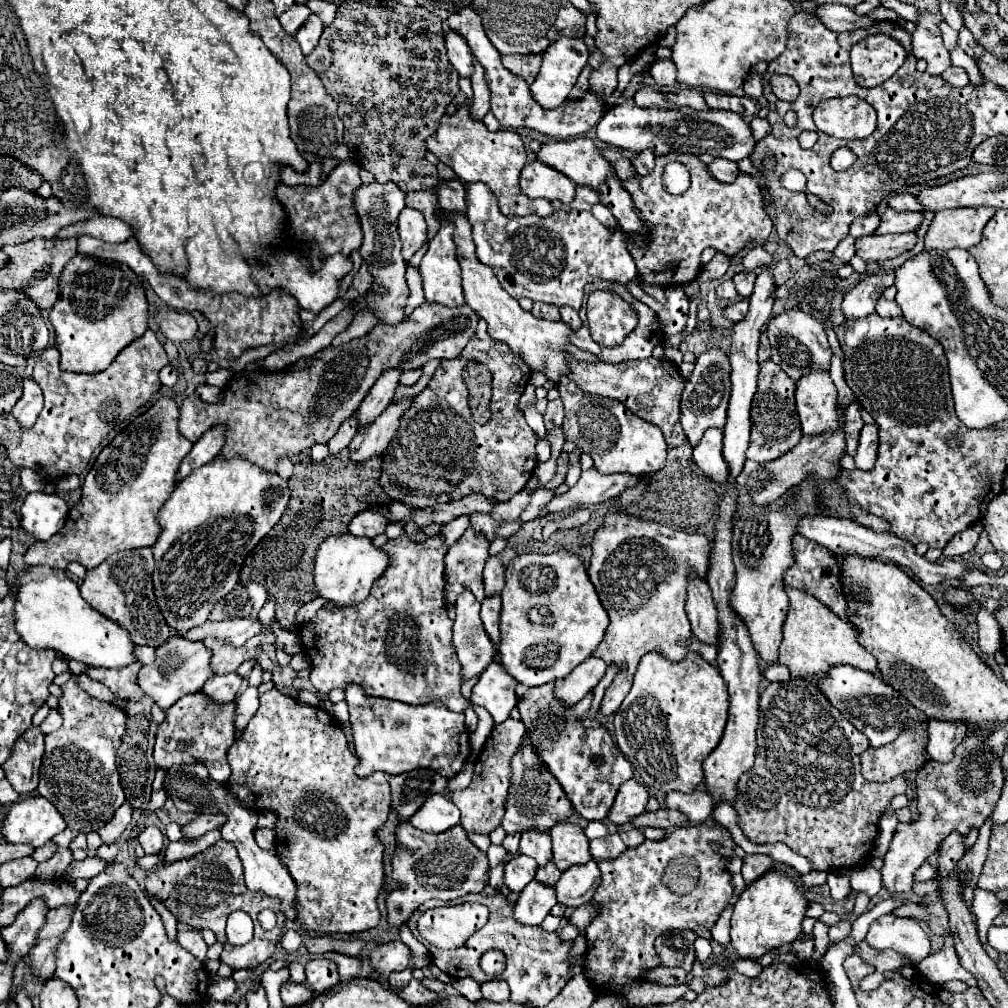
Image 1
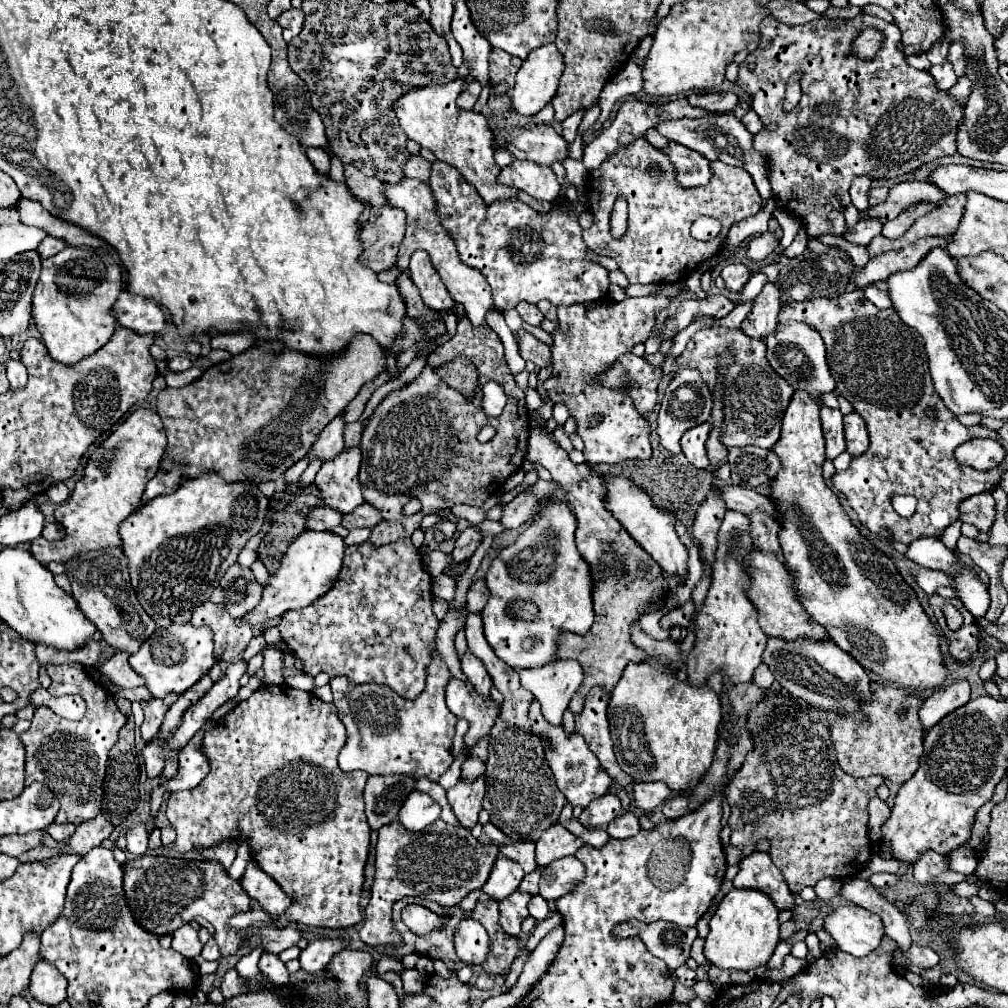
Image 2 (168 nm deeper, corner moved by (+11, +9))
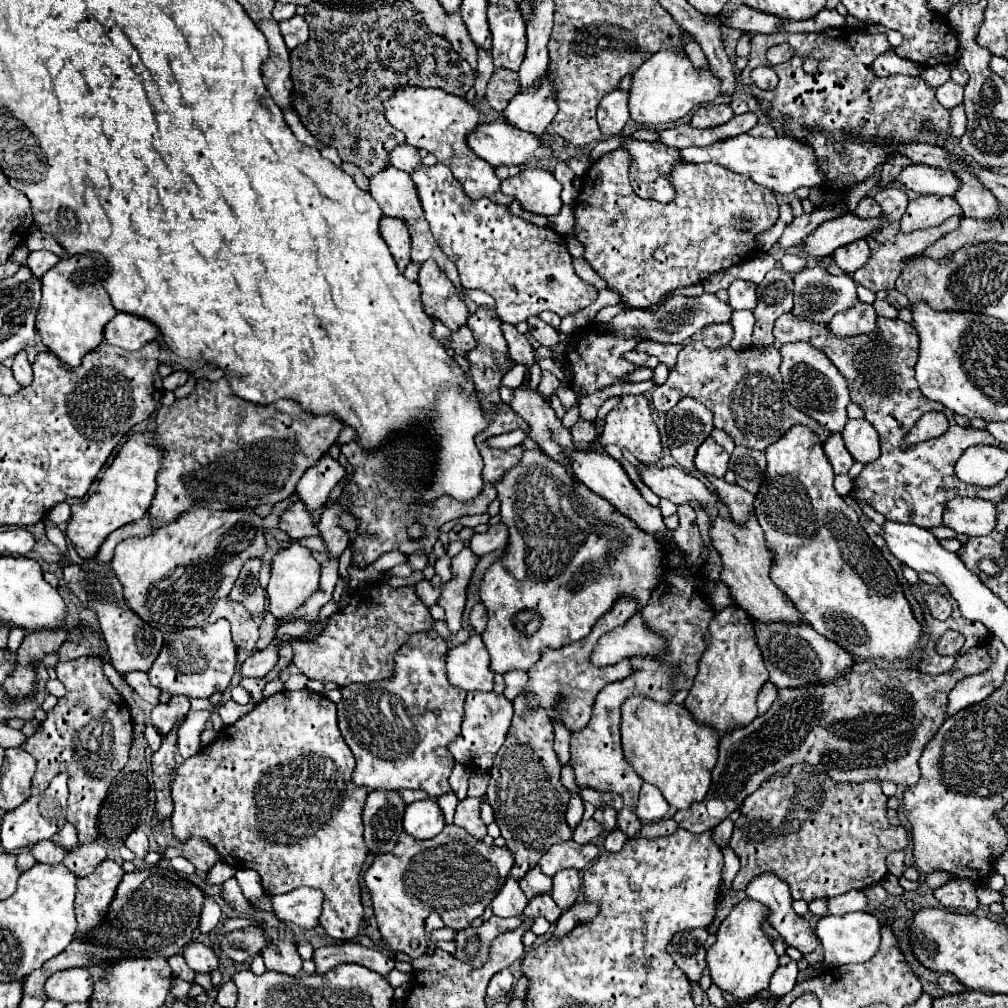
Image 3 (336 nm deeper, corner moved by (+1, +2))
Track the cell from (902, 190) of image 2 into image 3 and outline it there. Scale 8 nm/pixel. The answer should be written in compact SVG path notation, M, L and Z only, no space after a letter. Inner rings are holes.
M851 212L823 222L815 232L811 232L803 244L803 250L811 256L829 256L839 246L867 238L875 230L883 230L889 224L887 218L859 218Z

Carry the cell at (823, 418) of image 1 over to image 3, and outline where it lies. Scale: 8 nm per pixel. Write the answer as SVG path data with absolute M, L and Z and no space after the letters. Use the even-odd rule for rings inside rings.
M795 424L779 442L767 448L767 474L755 494L755 514L765 532L767 546L775 554L771 578L821 636L839 644L851 656L859 660L885 660L889 664L907 662L921 640L923 626L913 616L897 574L861 528L859 514L835 492L833 476L823 442L805 424Z

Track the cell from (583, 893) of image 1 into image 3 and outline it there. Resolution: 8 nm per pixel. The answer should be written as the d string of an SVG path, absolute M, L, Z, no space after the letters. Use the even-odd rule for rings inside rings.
M567 868L559 874L553 876L553 888L551 888L551 898L561 910L569 910L579 898L581 892L581 876L579 870Z

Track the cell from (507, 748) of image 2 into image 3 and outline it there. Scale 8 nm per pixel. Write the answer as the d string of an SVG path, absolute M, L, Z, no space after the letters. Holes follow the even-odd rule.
M521 692L513 700L515 716L503 746L499 748L491 766L491 780L487 788L487 802L495 812L495 822L501 828L501 836L507 840L507 848L515 854L511 876L521 880L527 870L539 864L549 846L571 840L571 828L565 820L567 804L563 796L569 796L561 784L561 762L553 750L553 724L547 710L529 708L527 694Z

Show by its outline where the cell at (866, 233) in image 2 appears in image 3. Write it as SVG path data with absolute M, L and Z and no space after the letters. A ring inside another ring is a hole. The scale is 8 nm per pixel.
M863 238L857 242L849 242L847 246L841 246L833 254L837 266L847 274L853 274L857 268L861 268L863 262L869 260L869 256L871 256L871 248L869 248L867 240L863 240Z

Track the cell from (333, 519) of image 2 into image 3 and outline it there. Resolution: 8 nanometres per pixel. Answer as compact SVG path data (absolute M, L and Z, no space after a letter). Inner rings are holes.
M295 502L281 514L281 530L285 530L293 540L303 540L307 536L319 536L319 526L313 524L311 510L303 502Z

